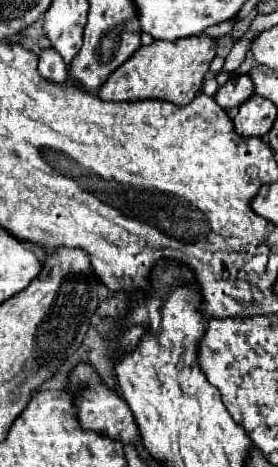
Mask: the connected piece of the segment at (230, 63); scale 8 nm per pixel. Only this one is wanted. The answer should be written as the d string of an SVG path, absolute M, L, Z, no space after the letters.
M246 35L232 47L230 55L226 57L226 63L224 63L224 69L222 71L234 71L242 63L244 55L246 55Z

